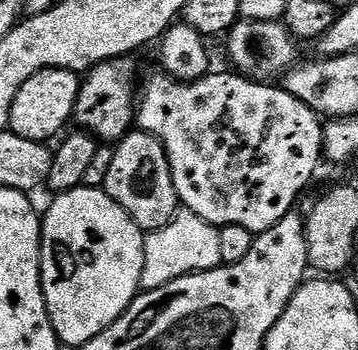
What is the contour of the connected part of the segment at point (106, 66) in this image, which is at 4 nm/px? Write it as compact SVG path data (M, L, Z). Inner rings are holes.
M131 59L102 61L82 78L75 104L74 124L103 143L118 143L132 132L137 117L135 65Z

